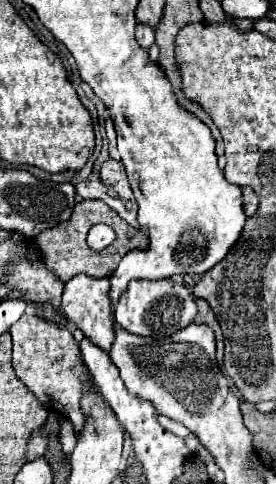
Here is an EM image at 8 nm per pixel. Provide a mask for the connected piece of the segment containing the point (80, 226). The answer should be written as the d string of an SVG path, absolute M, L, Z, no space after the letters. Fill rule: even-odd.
M84 200L74 206L70 220L38 234L34 238L34 246L42 254L44 266L50 272L54 272L62 282L66 282L76 274L88 274L92 278L108 278L116 270L124 254L128 254L130 250L136 250L136 248L142 250L148 246L148 236L142 230L136 230L124 220L120 220L120 216L112 208L108 208L108 204L100 200ZM94 224L108 224L116 232L116 240L104 252L94 252L86 246L86 234Z

